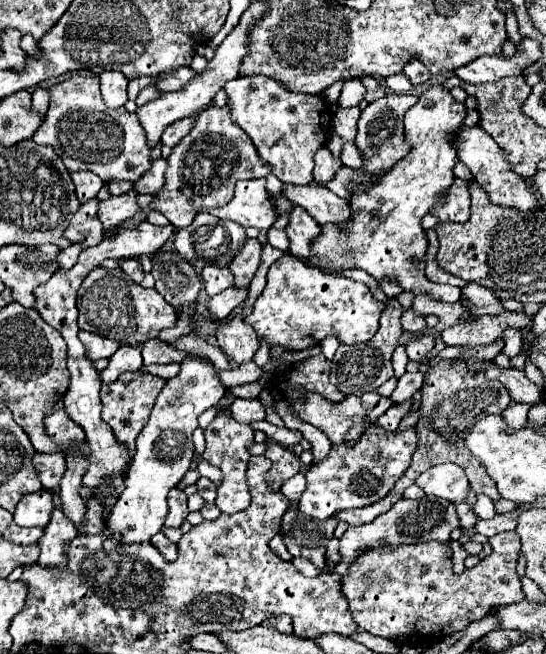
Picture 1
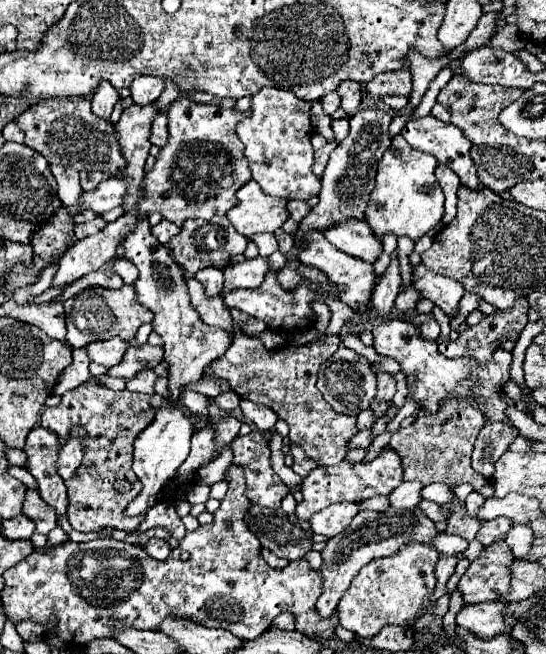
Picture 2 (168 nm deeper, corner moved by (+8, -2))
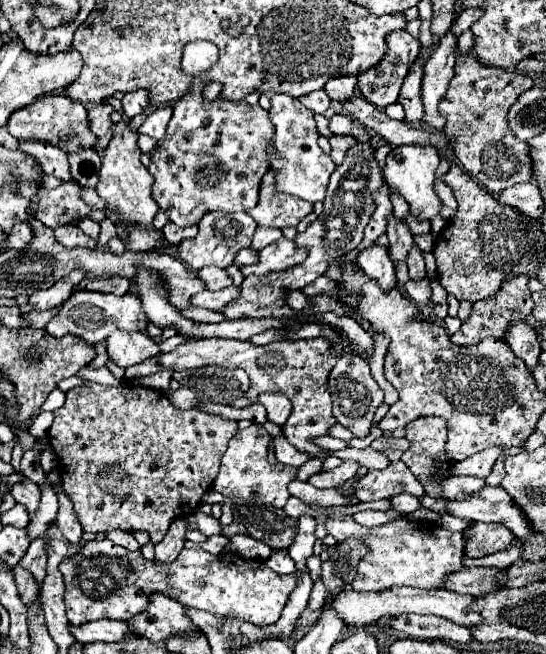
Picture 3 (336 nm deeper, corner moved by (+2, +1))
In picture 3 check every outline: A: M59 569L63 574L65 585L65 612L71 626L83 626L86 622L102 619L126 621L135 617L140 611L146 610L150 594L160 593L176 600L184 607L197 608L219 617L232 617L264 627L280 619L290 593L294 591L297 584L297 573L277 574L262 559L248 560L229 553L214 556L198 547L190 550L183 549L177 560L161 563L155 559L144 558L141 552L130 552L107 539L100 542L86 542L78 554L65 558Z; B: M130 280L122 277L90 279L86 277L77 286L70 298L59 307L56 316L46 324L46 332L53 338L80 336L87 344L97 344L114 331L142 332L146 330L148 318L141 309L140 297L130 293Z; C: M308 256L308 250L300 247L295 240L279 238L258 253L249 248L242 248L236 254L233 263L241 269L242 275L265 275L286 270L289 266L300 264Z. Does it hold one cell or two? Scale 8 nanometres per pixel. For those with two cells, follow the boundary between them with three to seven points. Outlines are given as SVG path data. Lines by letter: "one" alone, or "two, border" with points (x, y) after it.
A: one
B: two, border (77, 289), (89, 288), (110, 292), (115, 295), (129, 293)
C: two, border (259, 253), (258, 260), (255, 263), (243, 265), (240, 268)

